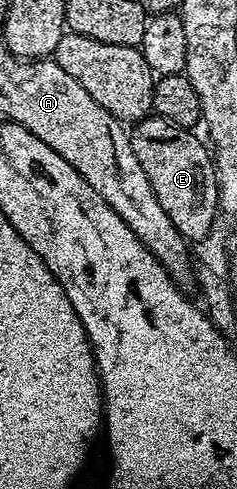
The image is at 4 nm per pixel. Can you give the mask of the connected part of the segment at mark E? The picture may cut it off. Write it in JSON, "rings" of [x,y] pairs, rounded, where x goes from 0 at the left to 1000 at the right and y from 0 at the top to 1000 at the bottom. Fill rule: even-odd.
{"rings":[[[633,237],[557,260],[544,292],[722,458],[802,497],[835,499],[903,476],[899,452],[924,444],[924,427],[903,317],[814,272],[810,264],[722,254],[696,241]]]}

